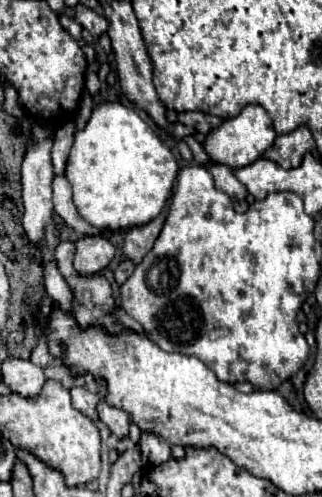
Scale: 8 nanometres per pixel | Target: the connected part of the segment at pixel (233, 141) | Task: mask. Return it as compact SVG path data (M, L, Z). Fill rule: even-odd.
M246 106L236 118L224 120L222 128L214 128L214 132L206 136L204 148L214 162L224 164L228 168L242 168L246 164L252 164L268 148L272 148L274 140L276 140L276 132L268 112L262 106Z

